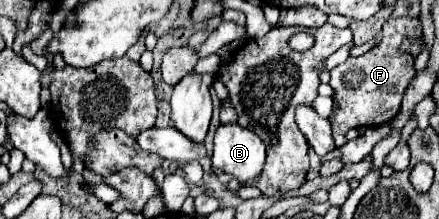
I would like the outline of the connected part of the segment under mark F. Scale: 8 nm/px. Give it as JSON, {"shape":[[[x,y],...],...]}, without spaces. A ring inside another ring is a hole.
{"shape":[[[390,19],[384,23],[384,41],[378,47],[360,57],[350,57],[346,63],[330,71],[330,85],[334,87],[334,95],[338,101],[338,109],[330,115],[336,147],[342,147],[346,143],[344,135],[348,129],[384,125],[392,121],[392,117],[396,117],[396,113],[400,111],[404,89],[408,87],[408,81],[416,75],[412,55],[402,53],[398,47],[404,35],[420,35],[420,31],[422,29],[418,19]]]}

